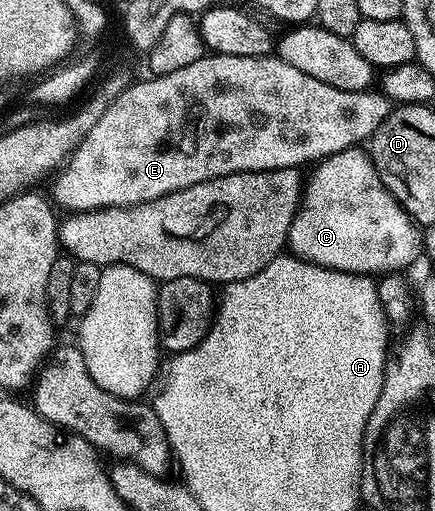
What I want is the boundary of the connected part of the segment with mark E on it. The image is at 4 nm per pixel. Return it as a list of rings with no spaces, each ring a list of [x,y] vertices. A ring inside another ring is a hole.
[[[206,54],[199,62],[191,62],[191,66],[183,66],[166,76],[150,75],[149,80],[141,80],[138,84],[130,83],[121,95],[114,98],[111,106],[91,126],[87,138],[79,142],[79,146],[71,153],[63,167],[52,177],[53,196],[51,200],[58,209],[66,208],[69,214],[98,212],[101,208],[134,208],[137,204],[146,204],[155,198],[163,198],[172,192],[187,190],[187,186],[195,186],[199,182],[214,180],[236,172],[274,172],[280,168],[301,168],[314,162],[321,162],[328,156],[339,154],[348,148],[364,145],[379,130],[379,126],[393,113],[394,103],[381,90],[352,92],[351,90],[335,90],[335,86],[327,86],[327,82],[319,82],[319,78],[311,78],[311,74],[303,74],[303,70],[295,70],[295,66],[287,66],[277,55],[268,56],[219,56]]]

